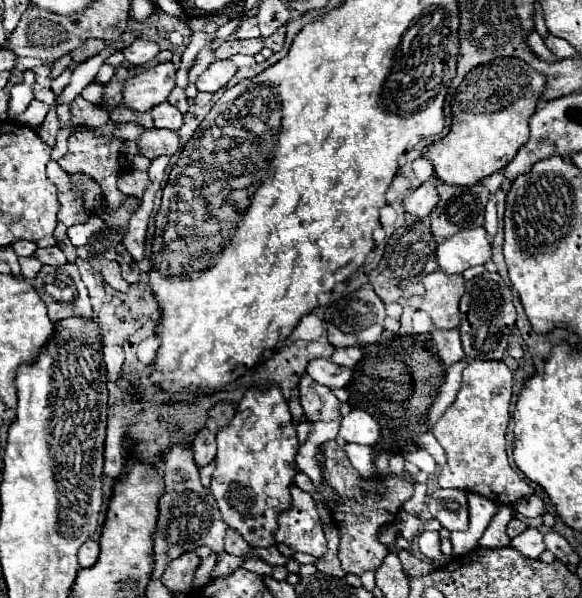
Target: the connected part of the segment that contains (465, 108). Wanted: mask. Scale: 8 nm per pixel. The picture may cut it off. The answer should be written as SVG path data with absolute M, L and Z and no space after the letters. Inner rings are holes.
M496 58L496 62L470 70L452 98L452 102L460 102L456 104L460 110L452 104L450 132L422 152L432 162L436 178L452 186L472 186L512 162L520 146L528 142L529 121L544 84L546 78L518 58ZM462 86L468 86L468 98L460 98ZM476 106L484 106L484 110L476 110Z

